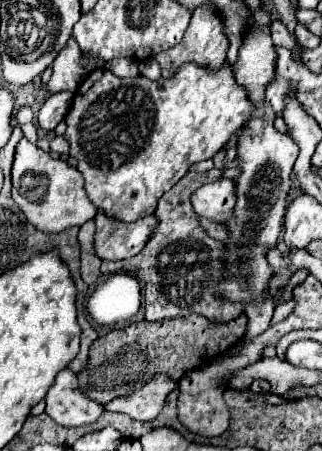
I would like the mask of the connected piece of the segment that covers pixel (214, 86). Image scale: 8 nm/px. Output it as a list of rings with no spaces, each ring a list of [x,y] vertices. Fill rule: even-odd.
[[[184,64],[174,78],[160,78],[156,82],[136,76],[118,78],[106,68],[98,68],[86,76],[74,94],[70,112],[66,114],[64,138],[70,142],[70,156],[78,160],[78,170],[86,180],[88,198],[106,216],[120,222],[136,222],[150,216],[164,192],[168,192],[192,164],[210,160],[230,136],[242,128],[250,118],[254,106],[242,86],[236,84],[232,68],[224,64],[220,70],[200,68],[198,64]]]

